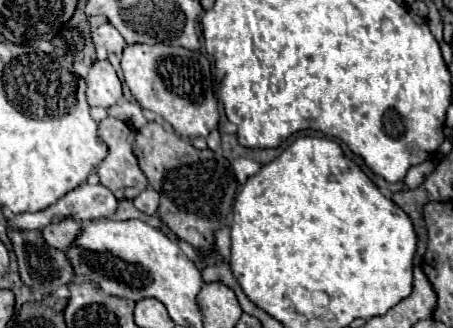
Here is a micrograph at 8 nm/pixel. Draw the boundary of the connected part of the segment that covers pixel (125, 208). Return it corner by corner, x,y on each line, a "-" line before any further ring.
120,200
118,202
118,210
112,216
114,220
128,220
128,218
142,218
142,212
138,212
138,208
134,208
134,204
130,200

